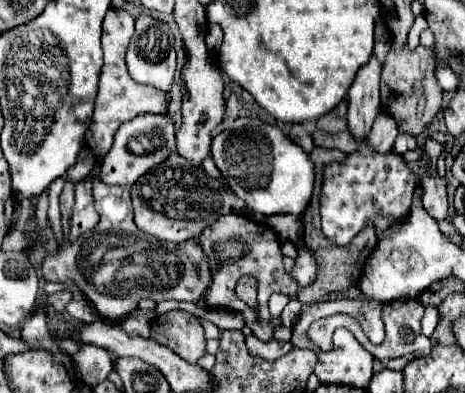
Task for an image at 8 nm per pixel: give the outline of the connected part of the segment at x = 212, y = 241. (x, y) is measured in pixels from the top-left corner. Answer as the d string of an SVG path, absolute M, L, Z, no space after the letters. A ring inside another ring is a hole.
M220 215L212 225L208 225L196 241L200 243L204 255L210 261L210 273L212 281L206 293L202 295L202 303L210 309L230 309L236 313L244 315L246 325L252 329L252 333L260 341L272 341L274 339L274 329L282 325L280 317L272 317L268 311L268 297L272 293L284 293L286 297L296 297L300 293L300 285L284 271L282 265L282 251L280 251L280 239L276 241L276 233L268 225L260 225L256 221L250 221L244 215ZM242 275L254 275L258 279L258 289L260 289L260 323L258 315L254 309L248 309L236 295L234 295L234 285Z

